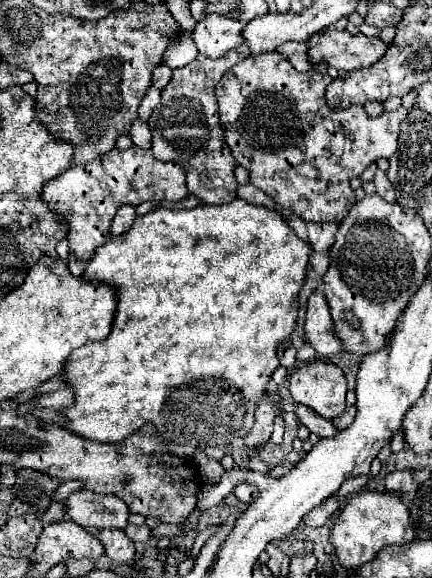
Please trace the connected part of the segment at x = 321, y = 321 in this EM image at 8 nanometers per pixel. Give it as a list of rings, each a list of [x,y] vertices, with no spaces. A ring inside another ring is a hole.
[[[320,290],[312,292],[308,298],[304,336],[308,344],[322,356],[338,354],[342,348],[342,342],[338,342],[338,336],[332,332],[330,308],[326,306],[326,298]]]

